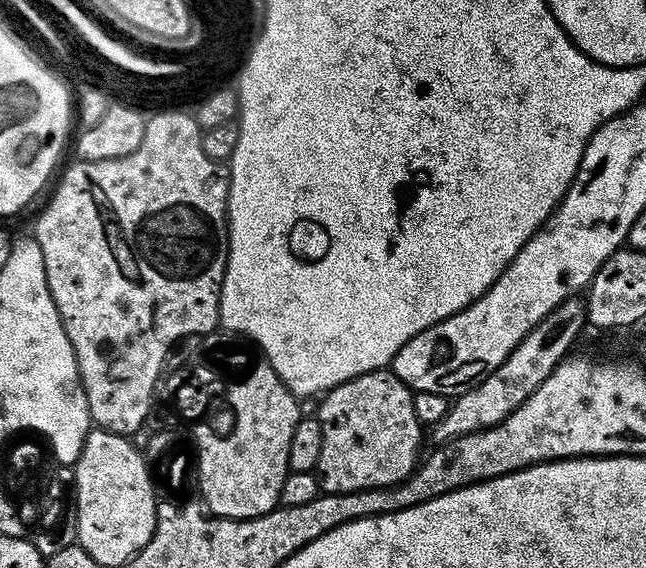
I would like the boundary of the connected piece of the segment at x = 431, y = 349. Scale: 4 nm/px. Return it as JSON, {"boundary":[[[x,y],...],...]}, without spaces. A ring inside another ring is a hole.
{"boundary":[[[448,320],[412,339],[392,365],[392,371],[413,393],[443,396],[449,400],[464,396],[500,368],[498,364],[476,364],[476,356],[448,356]]]}

